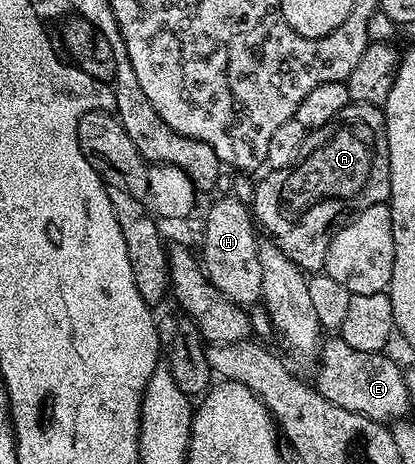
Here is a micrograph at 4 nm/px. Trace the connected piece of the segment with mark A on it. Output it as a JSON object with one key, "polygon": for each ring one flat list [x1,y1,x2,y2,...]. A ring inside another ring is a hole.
{"polygon":[[352,103,345,106,338,115,329,123,322,125,320,129,308,132,305,143,299,152,299,160,290,169,271,169,268,177,263,177,253,189,253,216,258,228,268,233,268,238,273,239,274,244,279,246,283,254,293,262,298,269,304,271,319,271,327,264,329,255,329,243,335,238,337,230,342,229,360,209,368,209,374,205,384,204,391,195,391,176,389,175,389,143,387,142,387,118,384,110,377,105,361,105]]}

